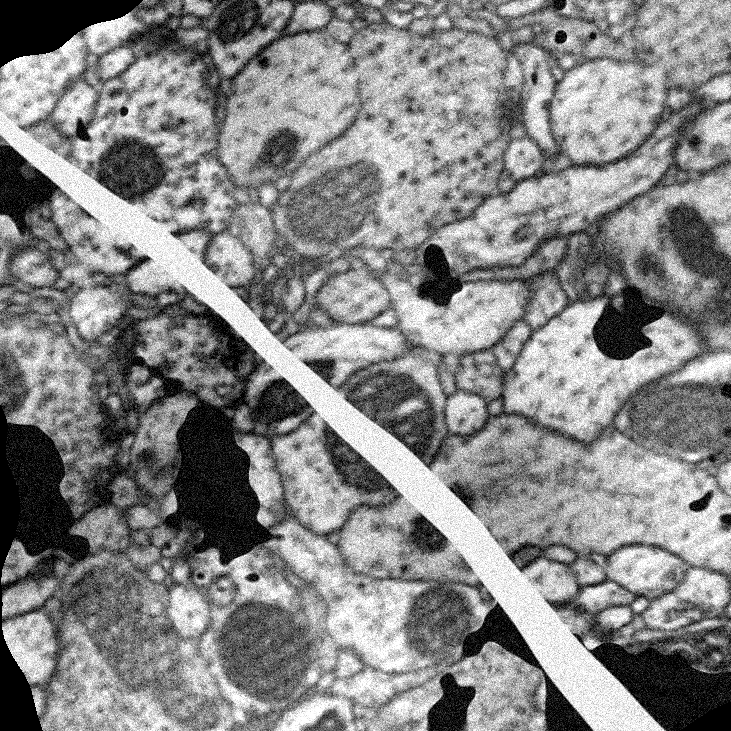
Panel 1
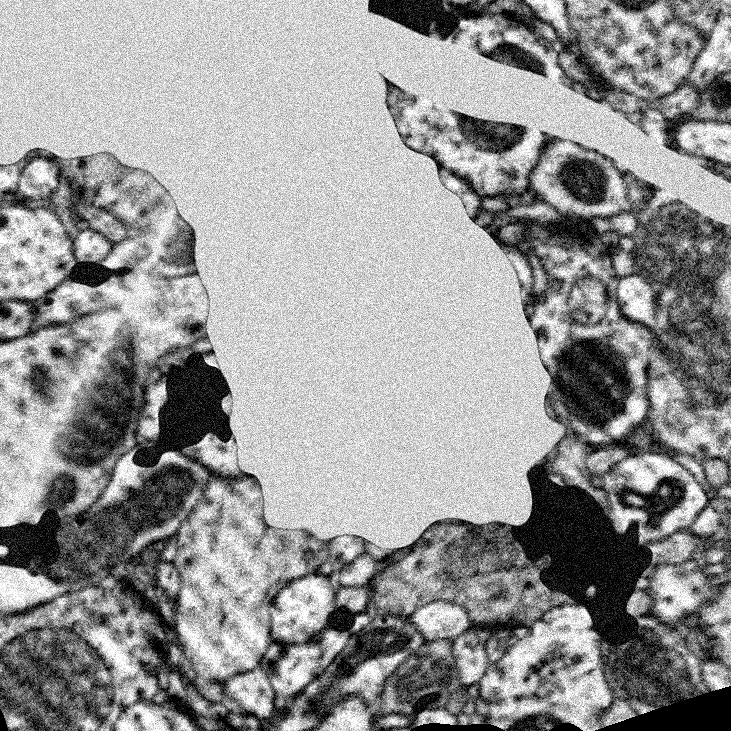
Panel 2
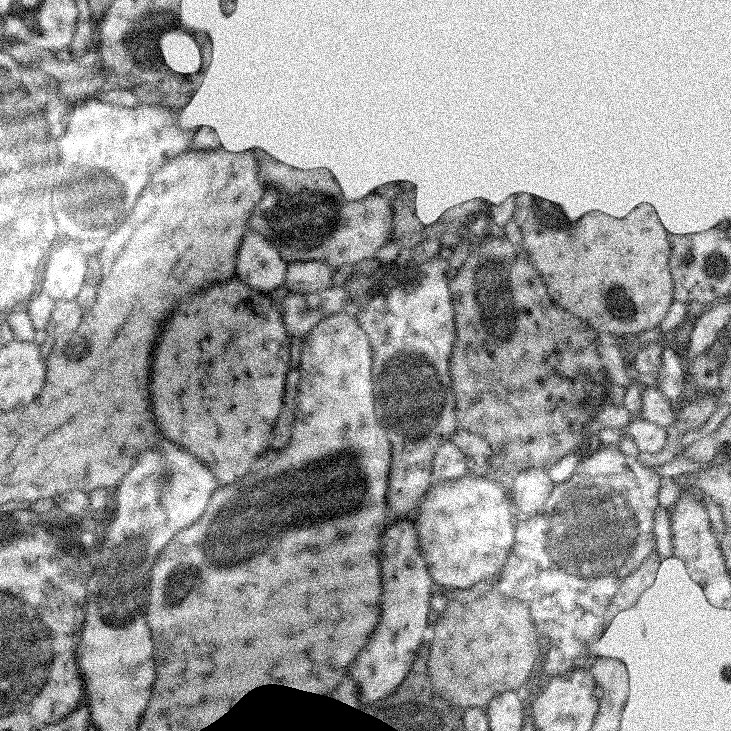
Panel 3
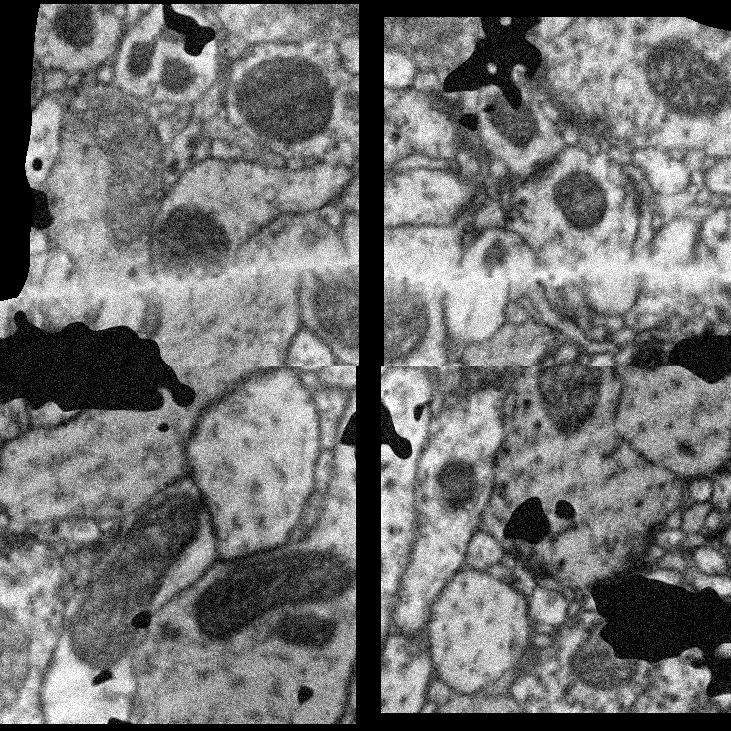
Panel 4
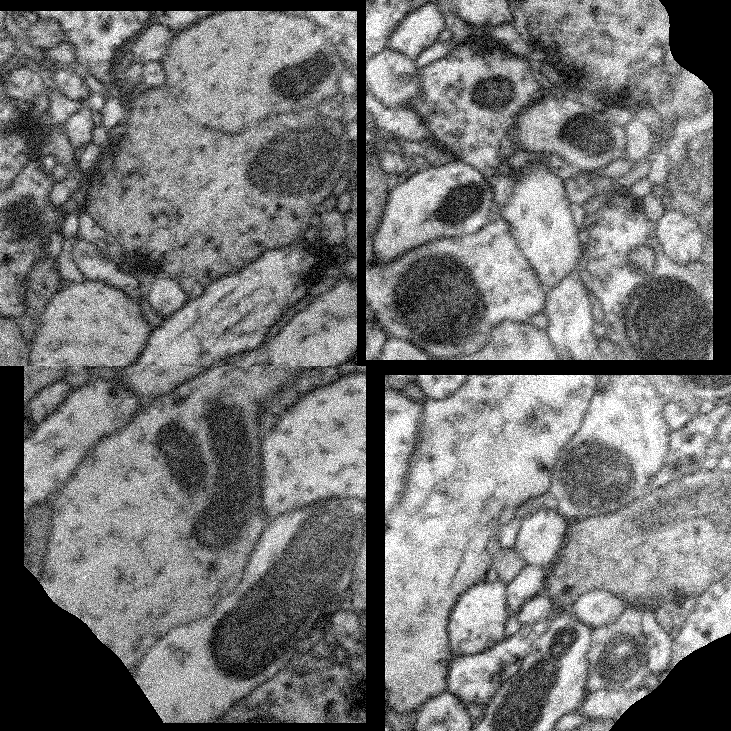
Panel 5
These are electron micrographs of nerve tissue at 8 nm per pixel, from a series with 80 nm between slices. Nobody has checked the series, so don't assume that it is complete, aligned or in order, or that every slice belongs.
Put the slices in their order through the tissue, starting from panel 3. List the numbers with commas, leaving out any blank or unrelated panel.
3, 2, 4, 5, 1

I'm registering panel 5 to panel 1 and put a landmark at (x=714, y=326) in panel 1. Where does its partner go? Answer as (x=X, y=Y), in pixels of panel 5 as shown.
(x=236, y=527)

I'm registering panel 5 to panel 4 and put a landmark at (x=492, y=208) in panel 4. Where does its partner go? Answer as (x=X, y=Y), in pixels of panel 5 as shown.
(x=515, y=183)

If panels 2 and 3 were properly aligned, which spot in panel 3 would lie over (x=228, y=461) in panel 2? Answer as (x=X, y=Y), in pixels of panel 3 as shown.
(x=174, y=412)

